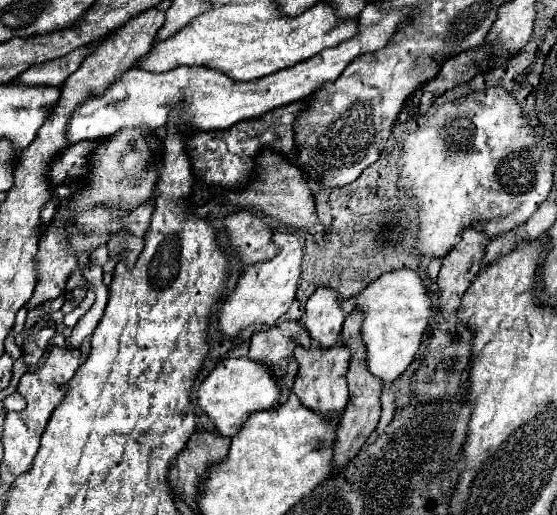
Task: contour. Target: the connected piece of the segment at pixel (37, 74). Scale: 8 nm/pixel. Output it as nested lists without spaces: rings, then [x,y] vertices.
[[[78,47],[76,51],[72,51],[60,59],[30,67],[16,81],[20,81],[20,85],[50,85],[50,87],[62,85],[62,81],[80,67],[80,63],[86,55],[88,55],[88,47]]]

